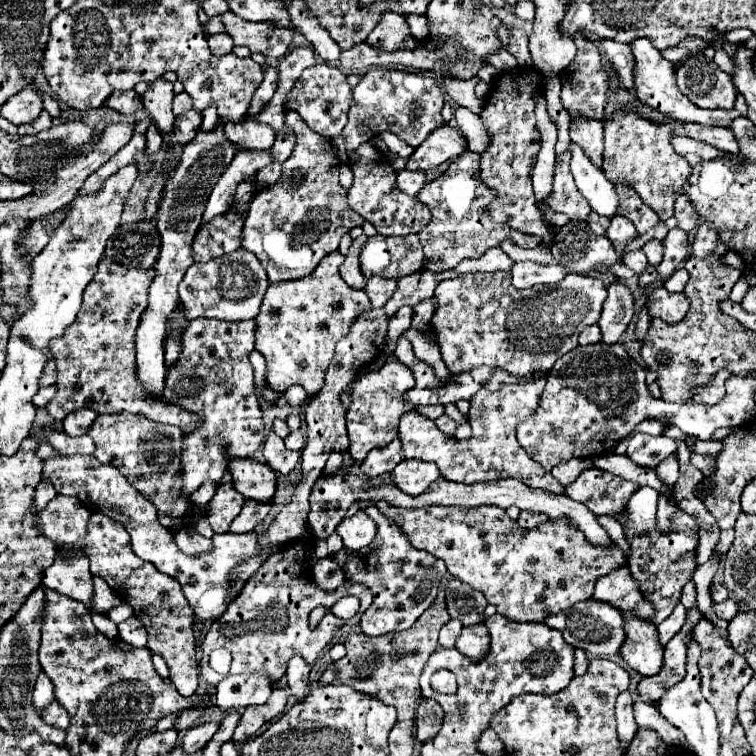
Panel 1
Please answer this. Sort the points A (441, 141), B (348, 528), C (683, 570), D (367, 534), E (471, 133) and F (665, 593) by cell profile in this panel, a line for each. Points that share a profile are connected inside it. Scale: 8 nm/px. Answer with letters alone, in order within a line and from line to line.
A
B D
C F
E

